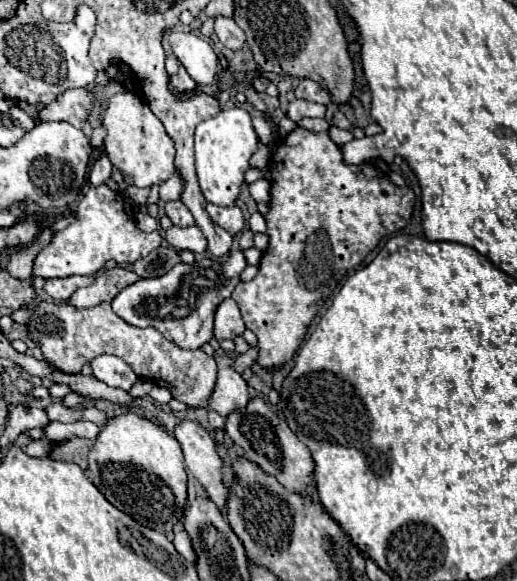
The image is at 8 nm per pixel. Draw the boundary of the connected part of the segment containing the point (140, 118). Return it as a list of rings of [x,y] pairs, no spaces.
[[[118,93],[110,99],[110,107],[104,111],[102,125],[108,135],[104,139],[106,155],[112,165],[128,177],[134,177],[134,185],[144,189],[152,185],[162,185],[172,175],[176,175],[174,155],[176,147],[166,133],[162,121],[150,111],[150,107],[134,93]]]

